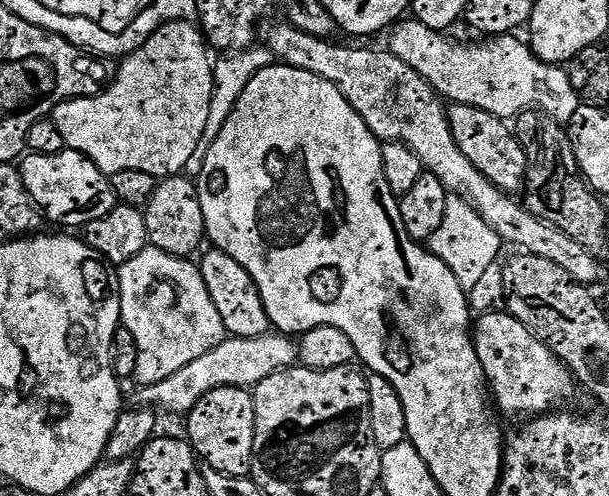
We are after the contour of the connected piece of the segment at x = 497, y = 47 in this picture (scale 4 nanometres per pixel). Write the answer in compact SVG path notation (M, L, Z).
M403 18L389 29L389 36L389 52L400 58L400 62L408 62L408 66L412 66L412 70L416 70L416 74L427 80L447 101L488 110L488 114L507 122L513 121L521 112L547 112L563 126L569 125L580 107L578 92L572 90L569 71L539 60L529 43L517 35L478 42L482 44L461 44L458 40L449 40L449 35L424 26L424 22Z

